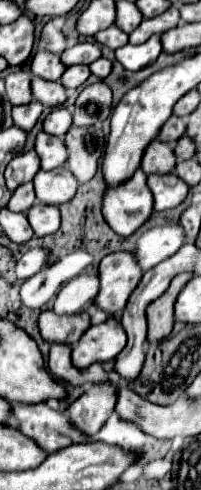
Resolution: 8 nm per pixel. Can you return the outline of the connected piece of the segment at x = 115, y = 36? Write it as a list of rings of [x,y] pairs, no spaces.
[[[116,25],[108,27],[108,29],[102,29],[94,35],[96,43],[100,45],[106,45],[110,49],[118,49],[118,47],[124,47],[128,43],[128,35],[124,31],[120,31]]]

